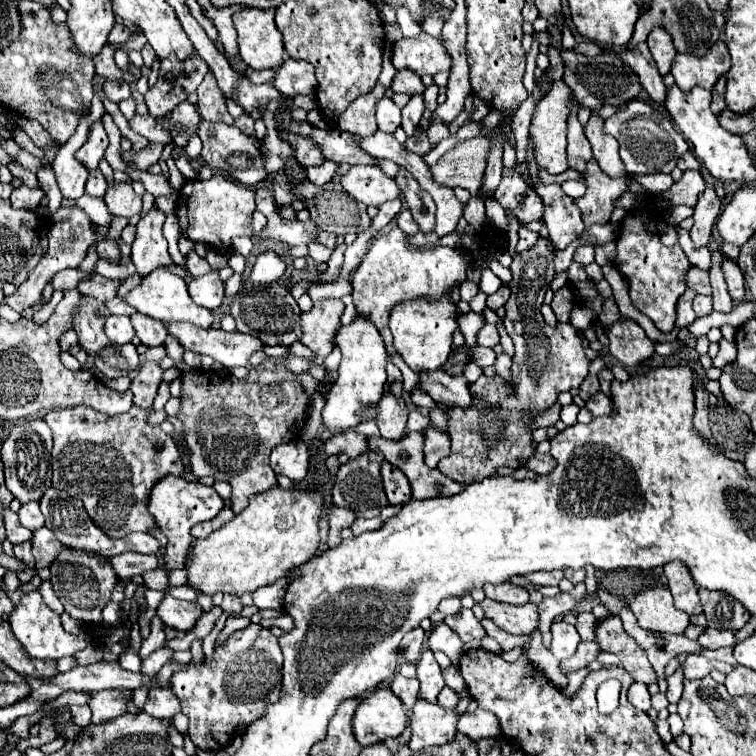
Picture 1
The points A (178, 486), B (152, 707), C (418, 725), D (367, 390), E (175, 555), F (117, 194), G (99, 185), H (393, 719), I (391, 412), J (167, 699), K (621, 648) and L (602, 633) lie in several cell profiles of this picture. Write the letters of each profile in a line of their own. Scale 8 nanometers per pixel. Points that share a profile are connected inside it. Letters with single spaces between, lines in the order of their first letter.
A E
B J
C
D
F
G
H
I
K L

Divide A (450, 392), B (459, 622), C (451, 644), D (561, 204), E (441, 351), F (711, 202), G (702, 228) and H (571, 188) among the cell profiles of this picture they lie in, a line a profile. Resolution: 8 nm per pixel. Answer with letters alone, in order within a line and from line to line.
A
B
C
D
E
F G
H

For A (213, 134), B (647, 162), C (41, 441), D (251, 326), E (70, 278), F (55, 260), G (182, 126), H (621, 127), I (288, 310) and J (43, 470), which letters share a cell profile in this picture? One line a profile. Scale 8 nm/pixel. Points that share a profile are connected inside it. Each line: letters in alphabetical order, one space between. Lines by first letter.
A
B H
C J
D I
E
F
G

